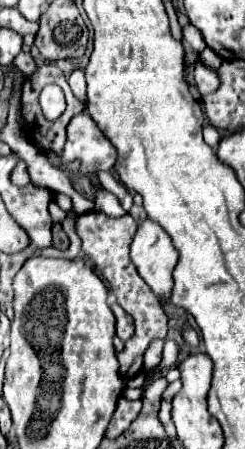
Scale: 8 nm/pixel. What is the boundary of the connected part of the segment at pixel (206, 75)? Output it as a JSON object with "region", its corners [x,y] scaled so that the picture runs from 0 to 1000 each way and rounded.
{"region":[[[804,136],[804,149],[796,149],[796,185],[804,185],[804,203],[820,212],[845,212],[845,207],[869,207],[894,189],[894,176],[886,176],[886,163],[829,149],[812,136]]]}

